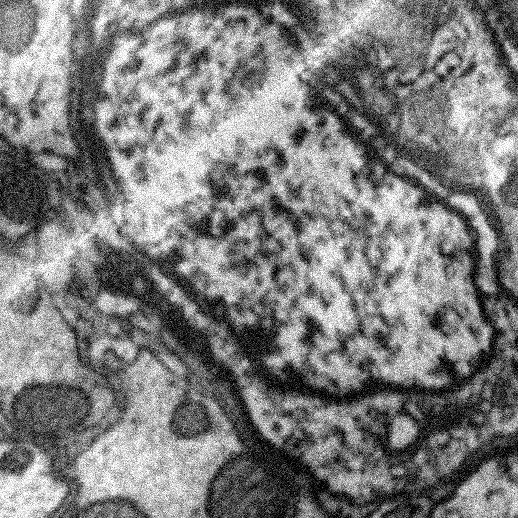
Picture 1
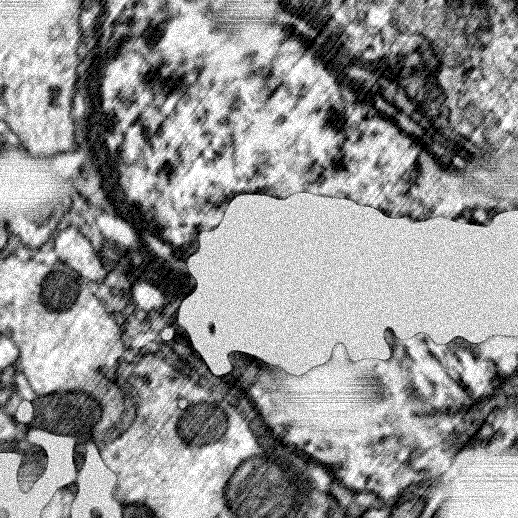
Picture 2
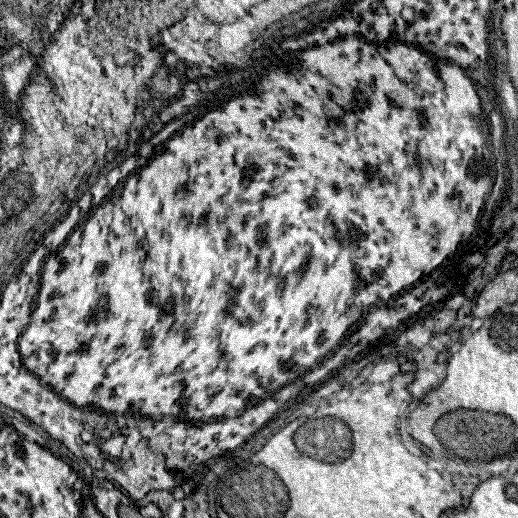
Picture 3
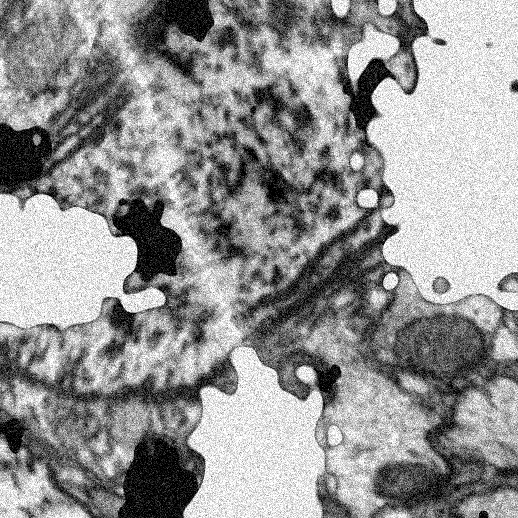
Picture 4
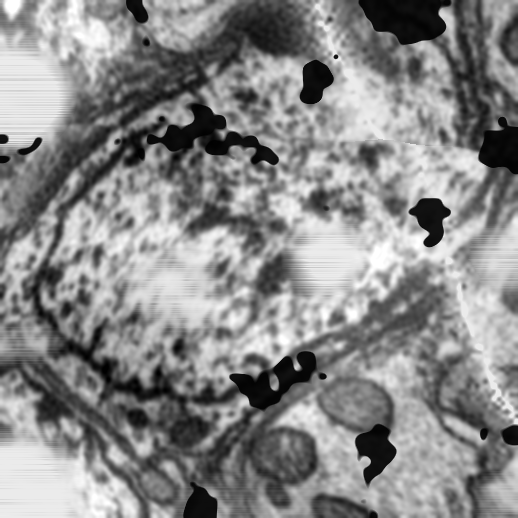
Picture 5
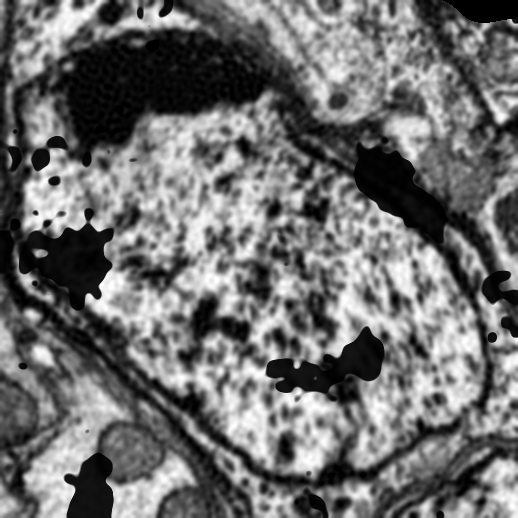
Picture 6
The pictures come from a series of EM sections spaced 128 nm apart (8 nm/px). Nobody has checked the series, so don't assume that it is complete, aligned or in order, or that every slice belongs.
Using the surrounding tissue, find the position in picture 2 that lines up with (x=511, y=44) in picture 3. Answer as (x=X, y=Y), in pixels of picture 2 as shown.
(x=69, y=17)

